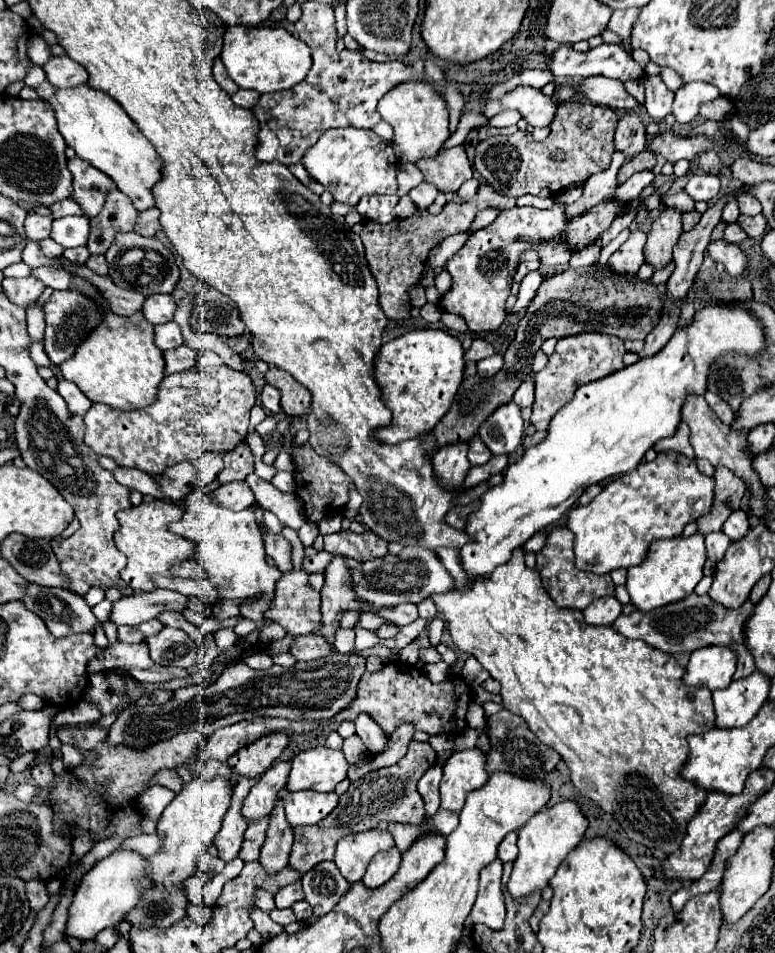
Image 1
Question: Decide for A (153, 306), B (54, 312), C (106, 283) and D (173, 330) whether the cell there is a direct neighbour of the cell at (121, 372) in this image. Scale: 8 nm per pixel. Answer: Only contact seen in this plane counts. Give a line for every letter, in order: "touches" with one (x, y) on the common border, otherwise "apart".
A: touches (147, 319)
B: touches (85, 339)
C: touches (123, 315)
D: touches (154, 340)

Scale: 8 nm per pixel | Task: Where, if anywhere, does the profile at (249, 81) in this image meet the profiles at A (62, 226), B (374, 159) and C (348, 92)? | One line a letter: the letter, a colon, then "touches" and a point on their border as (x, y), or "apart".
A: apart
B: apart
C: touches (304, 76)

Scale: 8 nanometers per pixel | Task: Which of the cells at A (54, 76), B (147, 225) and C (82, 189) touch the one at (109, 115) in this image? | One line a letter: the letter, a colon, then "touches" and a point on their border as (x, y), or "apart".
A: touches (71, 86)
B: touches (146, 208)
C: touches (99, 170)

